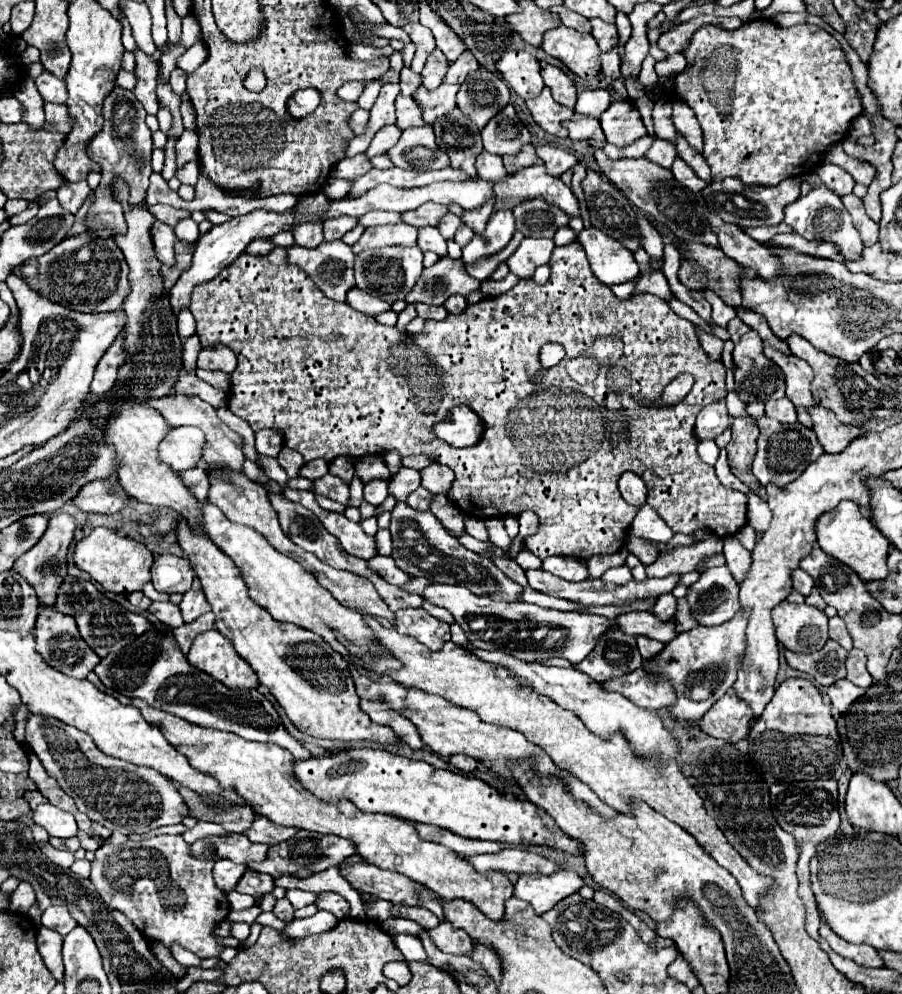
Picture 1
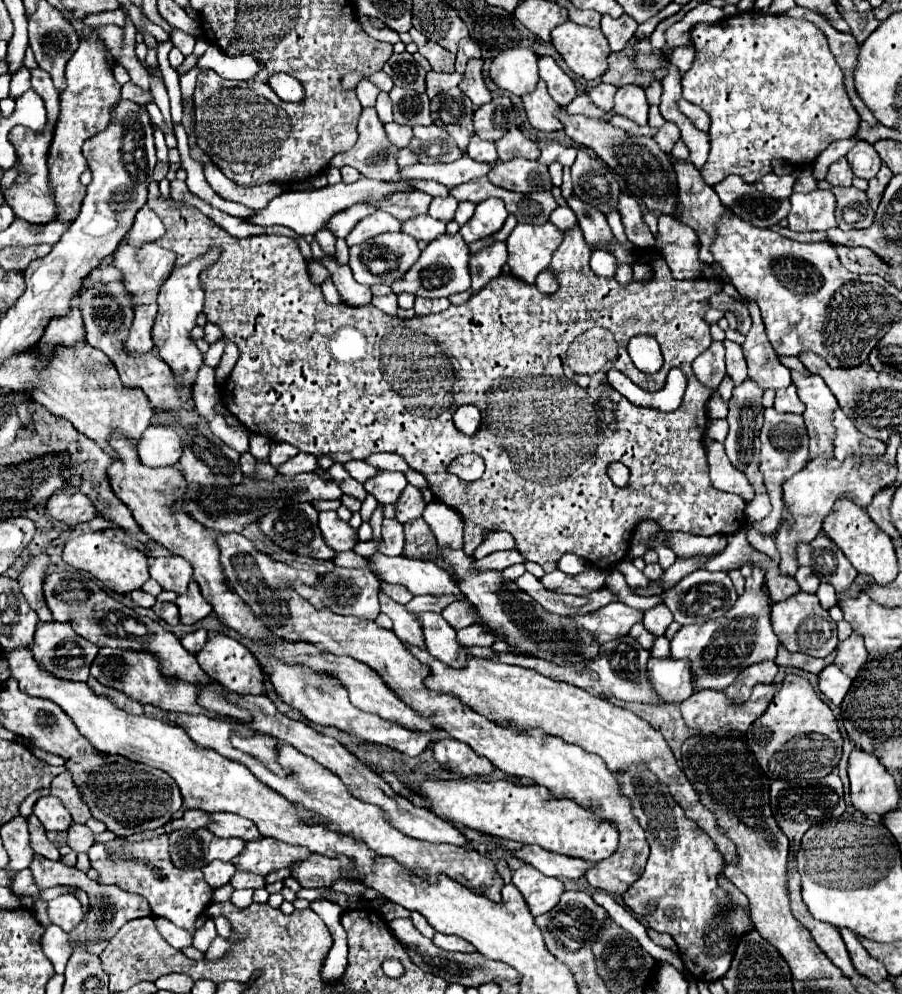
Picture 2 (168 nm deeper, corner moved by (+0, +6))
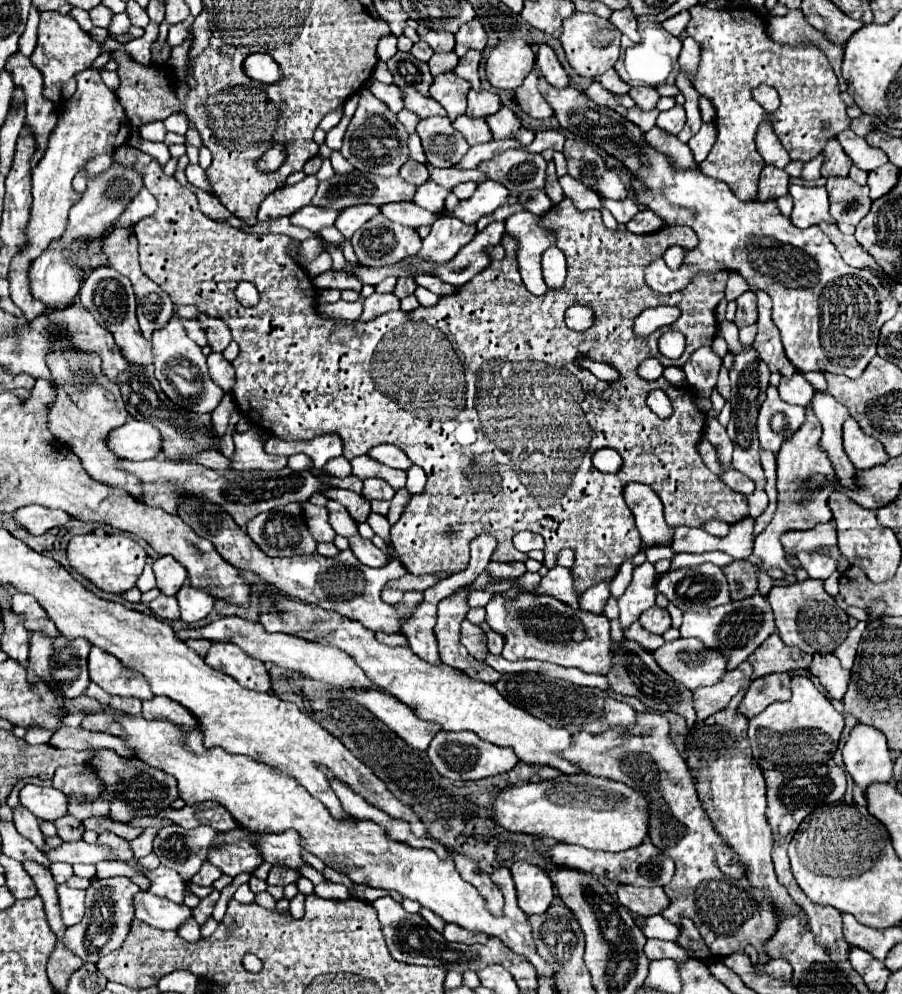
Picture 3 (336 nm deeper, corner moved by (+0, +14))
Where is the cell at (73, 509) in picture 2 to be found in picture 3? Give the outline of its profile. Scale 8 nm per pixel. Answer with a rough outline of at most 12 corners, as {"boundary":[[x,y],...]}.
{"boundary":[[25,506],[15,522],[33,536],[63,526],[63,510]]}

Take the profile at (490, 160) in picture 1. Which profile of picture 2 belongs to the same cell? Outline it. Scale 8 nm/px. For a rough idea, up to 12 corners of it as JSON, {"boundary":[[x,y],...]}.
{"boundary":[[473,136],[467,154],[485,164],[499,160],[495,144]]}

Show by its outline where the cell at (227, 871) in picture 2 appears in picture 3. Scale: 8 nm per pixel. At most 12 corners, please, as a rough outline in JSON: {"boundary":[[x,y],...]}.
{"boundary":[[211,862],[191,878],[197,886],[213,886],[221,878]]}

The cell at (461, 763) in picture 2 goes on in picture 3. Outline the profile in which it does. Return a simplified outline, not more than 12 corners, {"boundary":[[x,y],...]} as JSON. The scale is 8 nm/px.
{"boundary":[[445,732],[427,754],[437,772],[463,782],[509,772],[513,750],[473,732]]}

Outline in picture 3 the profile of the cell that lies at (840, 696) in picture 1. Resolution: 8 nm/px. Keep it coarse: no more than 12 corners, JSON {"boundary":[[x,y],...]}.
{"boundary":[[813,654],[807,668],[825,690],[841,700],[849,670],[835,654]]}

